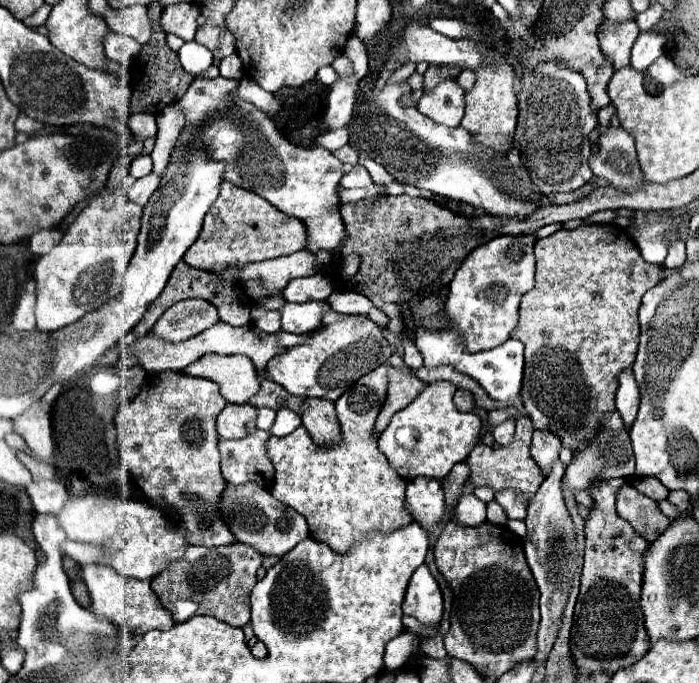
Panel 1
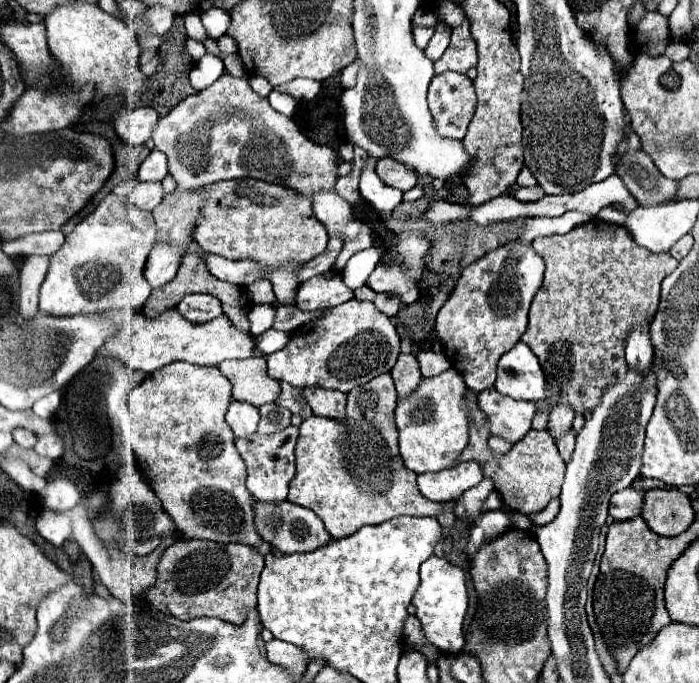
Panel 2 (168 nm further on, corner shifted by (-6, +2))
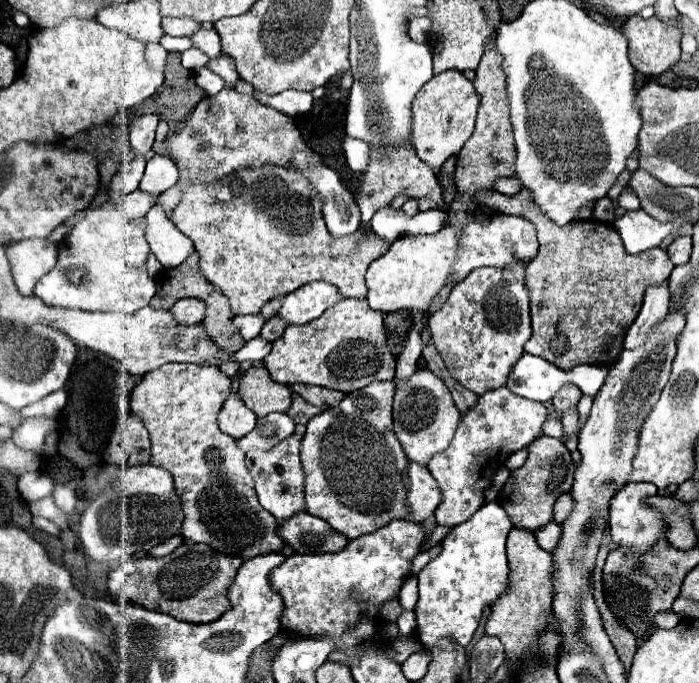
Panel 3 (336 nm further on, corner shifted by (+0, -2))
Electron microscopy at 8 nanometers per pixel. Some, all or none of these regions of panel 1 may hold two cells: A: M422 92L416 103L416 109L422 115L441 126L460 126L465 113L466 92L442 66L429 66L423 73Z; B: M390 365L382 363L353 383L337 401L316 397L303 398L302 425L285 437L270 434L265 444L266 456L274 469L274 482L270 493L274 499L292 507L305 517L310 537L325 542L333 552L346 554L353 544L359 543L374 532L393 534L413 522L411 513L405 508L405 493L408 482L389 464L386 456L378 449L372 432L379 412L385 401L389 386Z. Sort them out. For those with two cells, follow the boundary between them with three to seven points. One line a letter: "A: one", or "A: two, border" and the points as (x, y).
A: two, border (453, 78), (439, 82), (423, 92)
B: two, border (334, 402), (341, 431), (341, 441), (338, 444), (328, 448), (316, 446), (302, 424)

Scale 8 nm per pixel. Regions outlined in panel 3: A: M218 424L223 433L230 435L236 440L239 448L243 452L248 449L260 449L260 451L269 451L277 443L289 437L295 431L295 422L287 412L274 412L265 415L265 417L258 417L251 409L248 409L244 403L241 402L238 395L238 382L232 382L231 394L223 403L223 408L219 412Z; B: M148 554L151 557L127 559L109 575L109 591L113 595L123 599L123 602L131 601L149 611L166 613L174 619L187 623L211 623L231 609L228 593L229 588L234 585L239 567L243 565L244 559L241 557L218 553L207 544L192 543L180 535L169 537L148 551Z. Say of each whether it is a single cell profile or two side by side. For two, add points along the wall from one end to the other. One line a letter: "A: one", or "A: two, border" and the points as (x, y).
A: two, border (258, 417), (254, 427), (236, 440)
B: two, border (184, 541), (165, 556), (151, 557)

